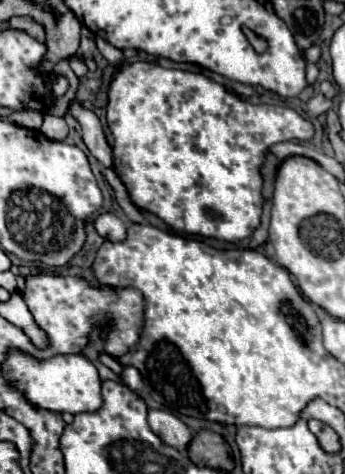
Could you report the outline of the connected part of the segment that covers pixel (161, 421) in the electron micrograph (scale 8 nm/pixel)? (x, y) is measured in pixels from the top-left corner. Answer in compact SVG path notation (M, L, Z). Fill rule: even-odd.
M150 410L148 412L148 422L152 432L164 440L164 444L176 448L176 450L186 450L190 440L192 440L192 430L174 414L164 412L164 410Z

